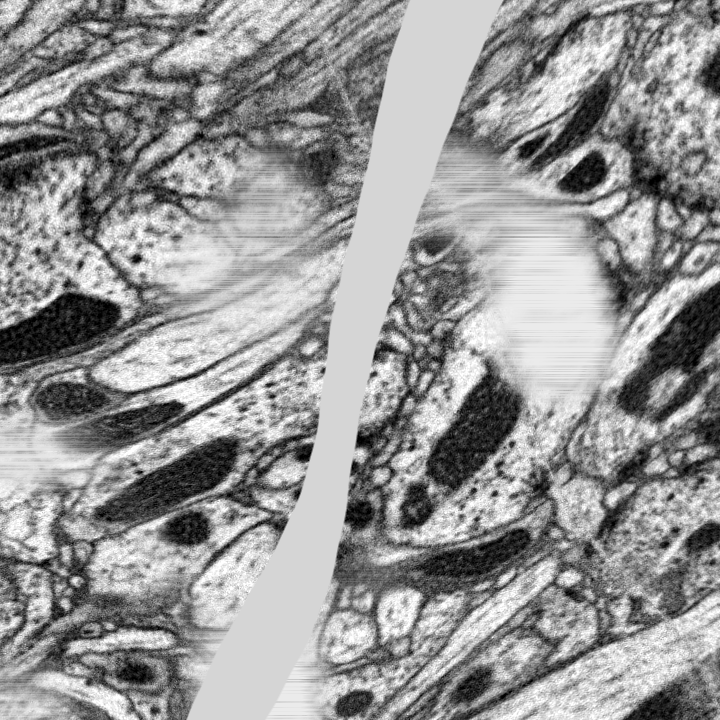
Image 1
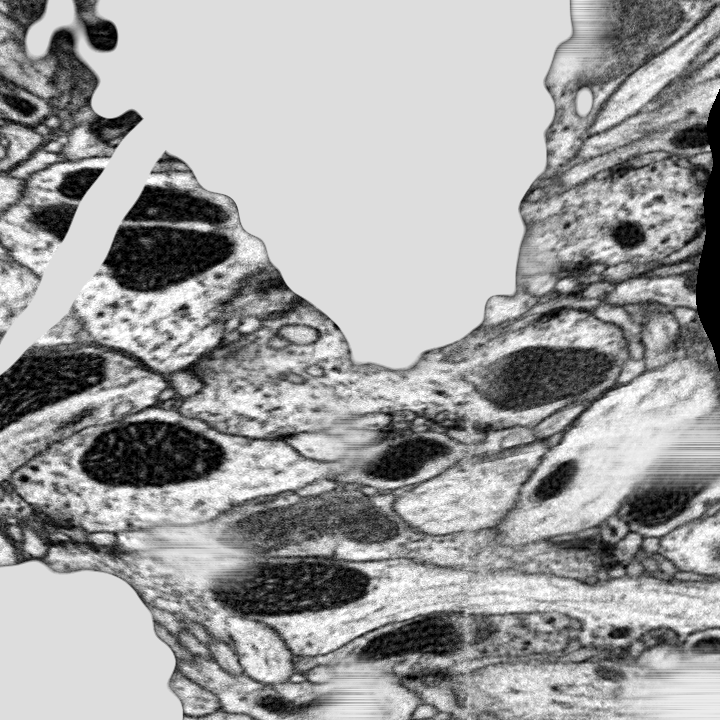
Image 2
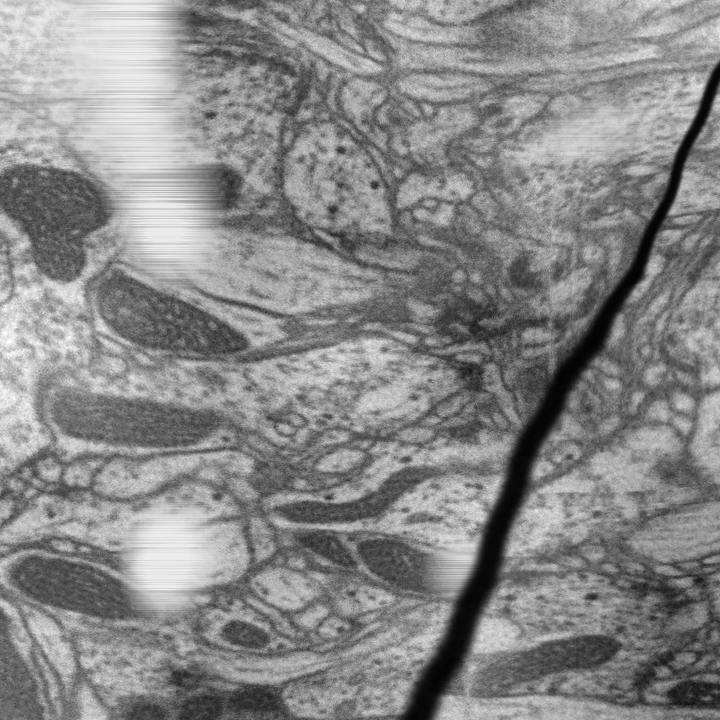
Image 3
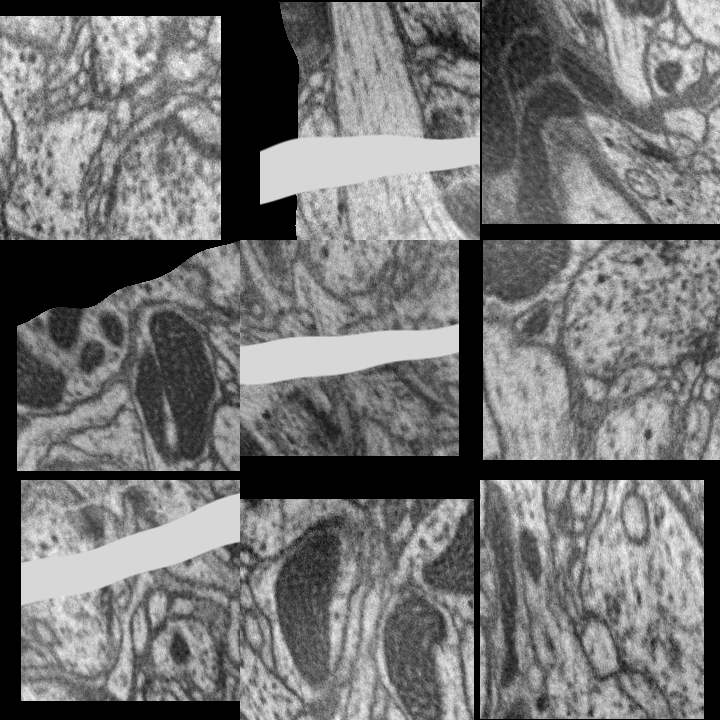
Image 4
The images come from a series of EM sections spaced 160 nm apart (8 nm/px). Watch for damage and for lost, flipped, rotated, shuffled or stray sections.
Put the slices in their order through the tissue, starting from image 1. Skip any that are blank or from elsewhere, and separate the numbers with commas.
1, 3, 4, 2

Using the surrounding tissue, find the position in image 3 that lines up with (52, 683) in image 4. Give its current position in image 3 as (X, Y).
(609, 473)

